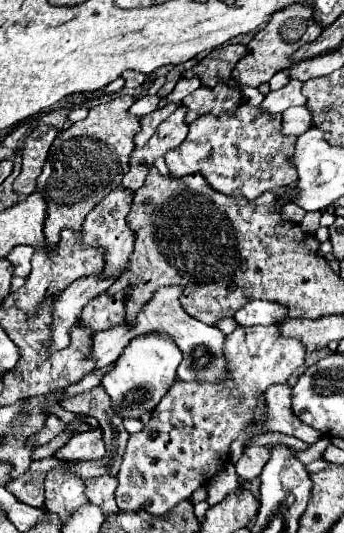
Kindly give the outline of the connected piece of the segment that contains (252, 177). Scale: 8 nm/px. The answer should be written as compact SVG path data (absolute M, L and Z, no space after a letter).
M244 103L232 115L196 119L182 145L166 153L166 165L176 179L200 173L214 191L254 201L264 191L292 185L298 179L298 171L290 163L294 145L296 139L282 133L282 115L270 115Z

